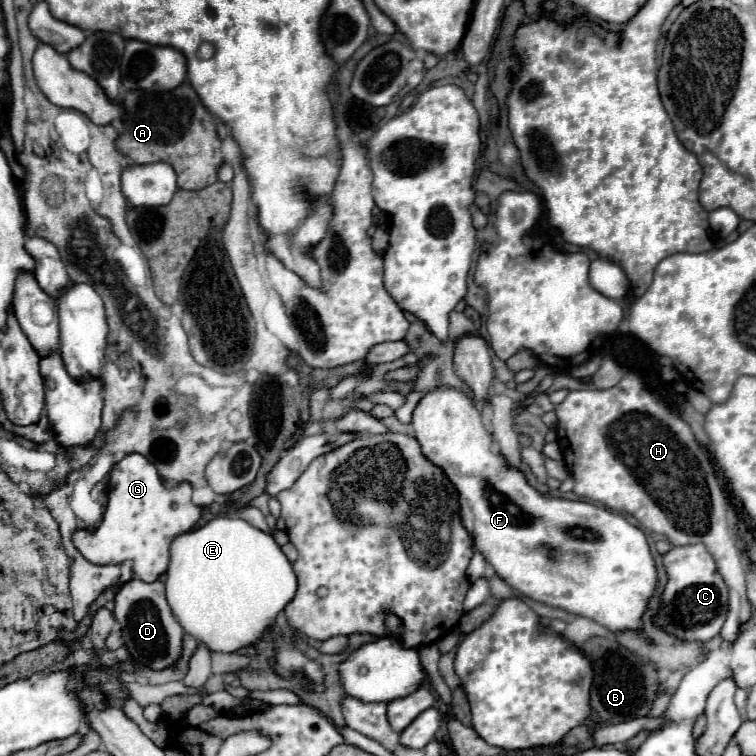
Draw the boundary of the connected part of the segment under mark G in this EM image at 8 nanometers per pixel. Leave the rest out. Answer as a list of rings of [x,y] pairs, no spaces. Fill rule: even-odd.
[[[142,454],[124,456],[110,472],[106,486],[108,504],[98,528],[76,530],[74,546],[92,564],[132,564],[136,578],[154,582],[168,568],[170,542],[200,520],[204,508],[192,502],[192,486],[188,482],[168,486],[154,464]]]

